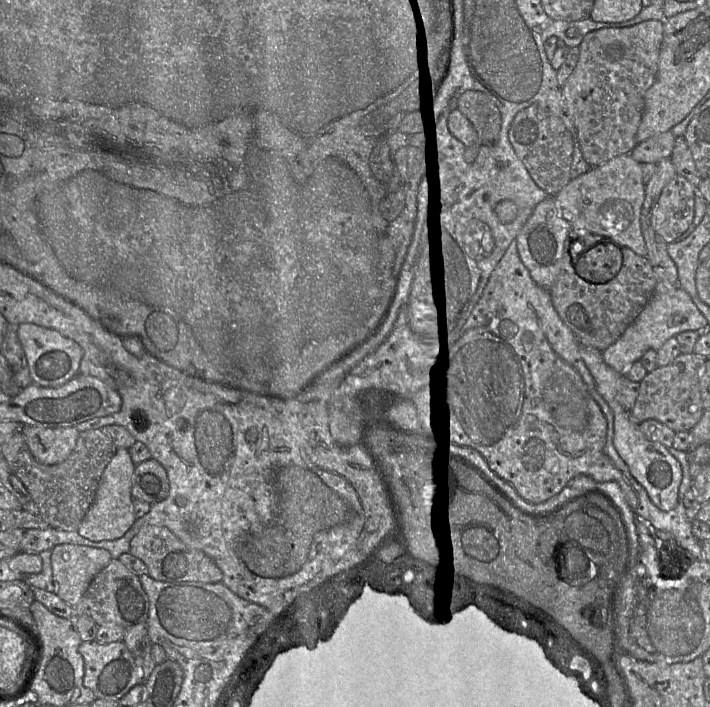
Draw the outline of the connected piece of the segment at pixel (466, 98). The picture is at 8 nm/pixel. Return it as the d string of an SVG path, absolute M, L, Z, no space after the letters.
M467 90L457 98L456 108L472 123L480 142L497 144L502 118L494 97L479 90Z

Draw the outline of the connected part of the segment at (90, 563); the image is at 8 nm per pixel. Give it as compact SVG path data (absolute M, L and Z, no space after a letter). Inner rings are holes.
M76 544L51 549L54 593L71 607L85 594L92 579L112 560L109 551Z

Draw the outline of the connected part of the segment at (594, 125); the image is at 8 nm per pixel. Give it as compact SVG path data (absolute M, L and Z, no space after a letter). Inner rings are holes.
M647 20L629 27L598 29L583 38L577 66L561 90L590 167L629 154L637 145L645 96L658 72L663 31L663 21Z

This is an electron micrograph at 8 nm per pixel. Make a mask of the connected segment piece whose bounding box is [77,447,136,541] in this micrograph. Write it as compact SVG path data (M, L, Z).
M117 448L102 474L95 500L77 529L79 535L92 541L115 540L121 538L130 529L136 520L131 495L134 469L135 465L128 449Z

